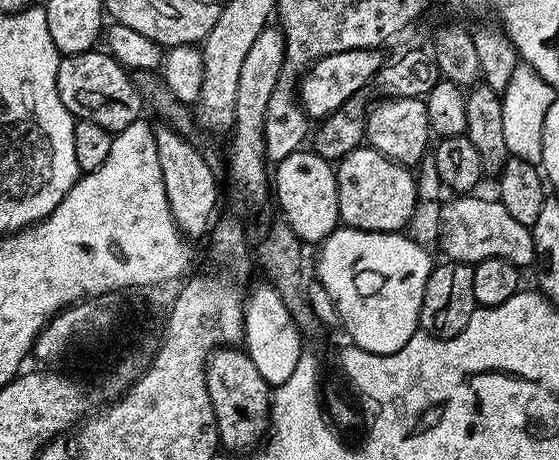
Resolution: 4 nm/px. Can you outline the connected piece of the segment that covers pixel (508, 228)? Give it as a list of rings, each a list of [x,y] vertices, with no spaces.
[[[460,194],[448,198],[440,208],[440,248],[447,259],[460,264],[480,264],[486,258],[506,258],[524,270],[535,265],[536,247],[531,227],[516,221],[498,198],[487,200],[481,194]]]

